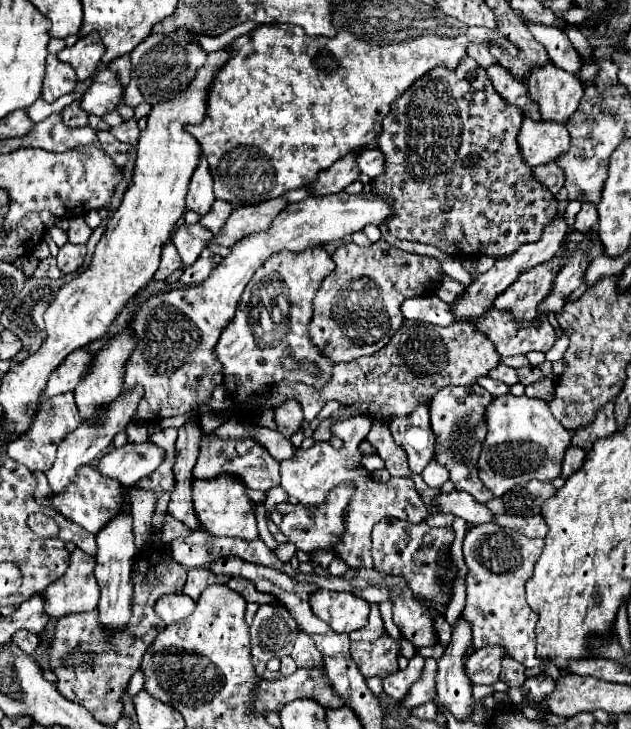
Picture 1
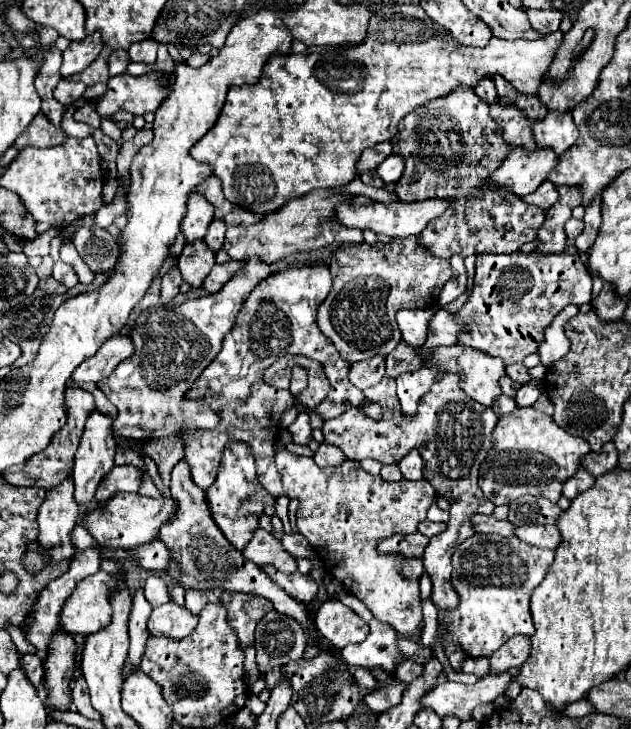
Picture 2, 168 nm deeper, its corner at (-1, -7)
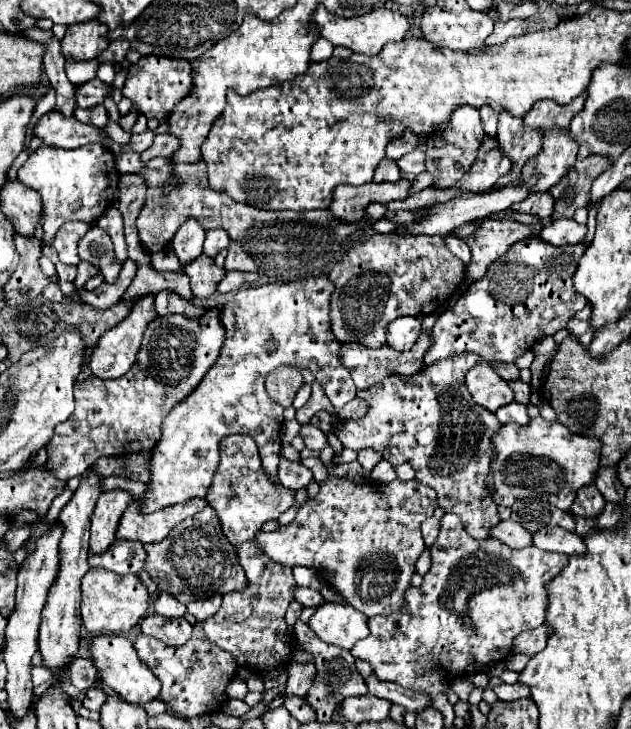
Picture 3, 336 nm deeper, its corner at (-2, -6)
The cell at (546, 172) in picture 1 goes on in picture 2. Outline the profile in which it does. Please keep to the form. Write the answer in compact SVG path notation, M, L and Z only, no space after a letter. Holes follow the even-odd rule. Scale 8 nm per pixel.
M545 180L531 196L525 196L523 202L533 204L533 206L539 206L539 208L543 208L543 210L549 210L549 208L555 204L557 196L559 196L559 194L557 194L557 186L551 184L549 180Z

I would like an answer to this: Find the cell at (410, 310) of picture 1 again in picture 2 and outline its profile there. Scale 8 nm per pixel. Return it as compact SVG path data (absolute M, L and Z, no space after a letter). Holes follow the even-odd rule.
M401 310L397 316L397 326L401 332L401 340L409 346L419 346L427 338L427 322L435 310Z

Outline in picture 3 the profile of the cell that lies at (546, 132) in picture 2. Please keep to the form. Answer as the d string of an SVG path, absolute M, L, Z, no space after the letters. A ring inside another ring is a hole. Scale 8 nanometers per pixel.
M548 131L548 135L544 135L540 153L524 165L522 179L540 173L540 179L532 191L548 191L574 165L576 153L578 143L572 139L572 135L568 135L568 131Z

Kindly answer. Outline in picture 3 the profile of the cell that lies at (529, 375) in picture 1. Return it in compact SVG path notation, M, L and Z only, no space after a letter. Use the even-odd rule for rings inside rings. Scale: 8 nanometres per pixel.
M492 363L492 367L506 381L512 381L512 379L520 377L520 369L514 363Z

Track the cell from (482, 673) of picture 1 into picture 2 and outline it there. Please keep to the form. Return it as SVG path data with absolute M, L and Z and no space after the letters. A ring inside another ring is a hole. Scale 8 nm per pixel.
M517 634L511 636L493 656L491 656L491 674L507 672L509 668L519 668L531 654L529 636Z

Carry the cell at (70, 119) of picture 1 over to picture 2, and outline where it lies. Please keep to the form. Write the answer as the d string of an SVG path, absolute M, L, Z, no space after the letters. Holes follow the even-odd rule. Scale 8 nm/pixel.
M87 102L87 104L83 104L83 106L77 108L75 120L85 122L85 124L89 124L89 126L93 126L93 128L99 128L99 126L101 126L101 116L97 114L95 104L91 104L91 102Z

